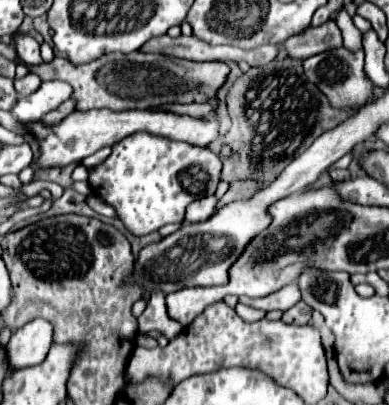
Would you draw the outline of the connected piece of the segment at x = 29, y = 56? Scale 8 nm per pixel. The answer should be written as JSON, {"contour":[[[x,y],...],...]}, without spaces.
{"contour":[[[20,37],[16,39],[16,51],[18,57],[28,65],[28,67],[36,67],[42,65],[42,57],[40,57],[40,45],[32,39],[32,37]]]}

